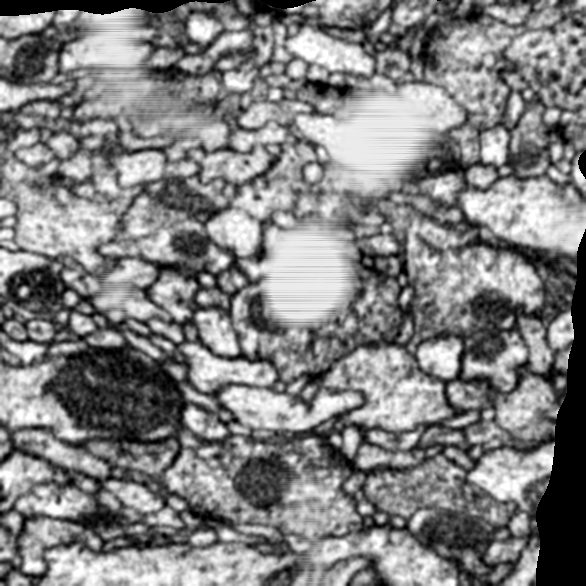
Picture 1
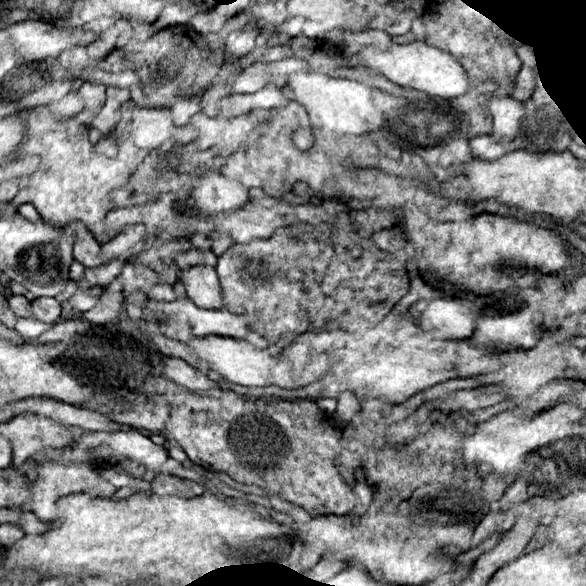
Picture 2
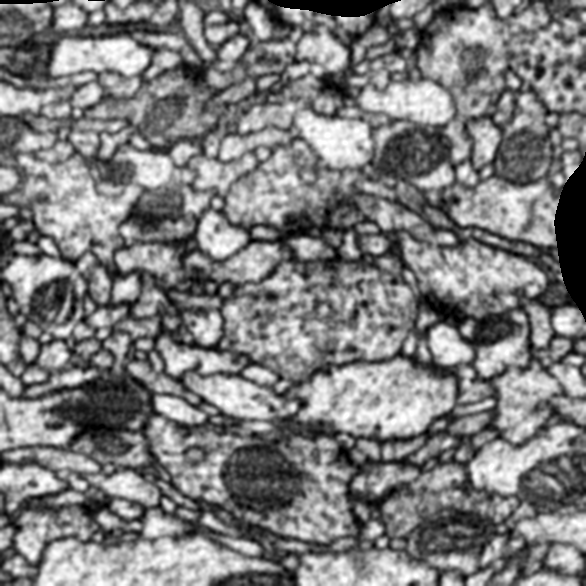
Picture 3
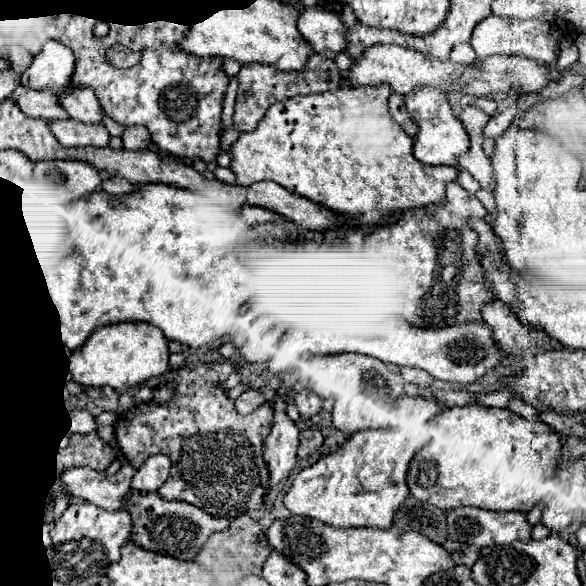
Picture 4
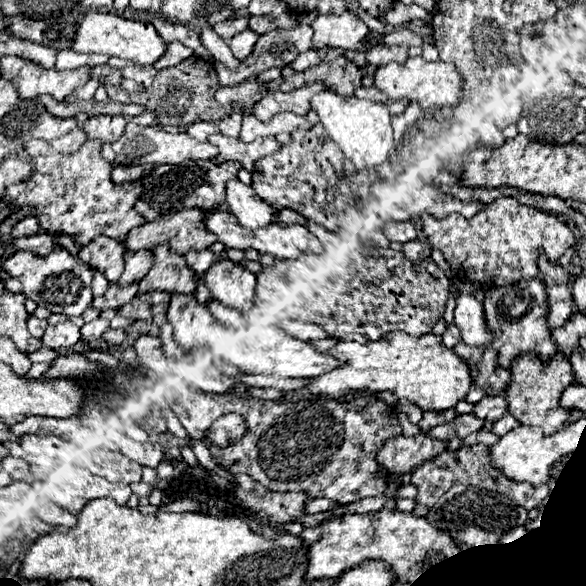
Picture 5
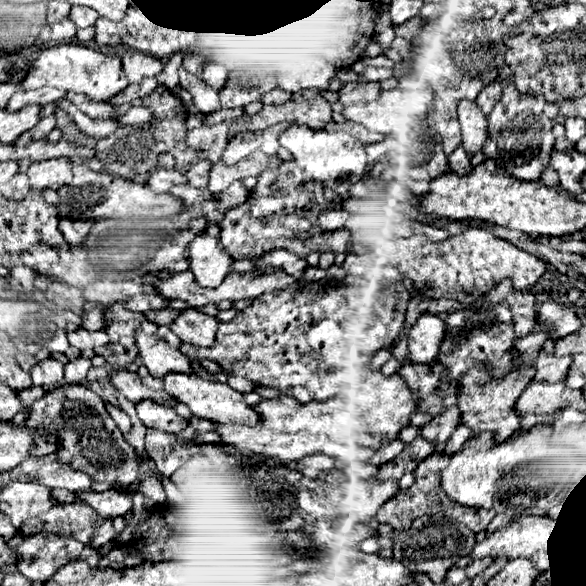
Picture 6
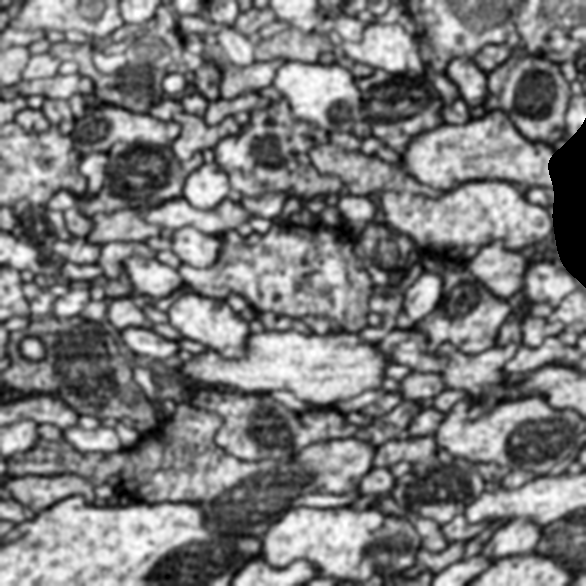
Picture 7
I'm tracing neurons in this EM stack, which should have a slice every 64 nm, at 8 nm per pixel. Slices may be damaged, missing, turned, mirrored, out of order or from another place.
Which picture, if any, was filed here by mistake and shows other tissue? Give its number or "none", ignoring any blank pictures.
4

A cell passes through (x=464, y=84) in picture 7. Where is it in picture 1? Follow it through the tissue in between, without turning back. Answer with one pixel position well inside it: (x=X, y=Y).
(x=495, y=143)

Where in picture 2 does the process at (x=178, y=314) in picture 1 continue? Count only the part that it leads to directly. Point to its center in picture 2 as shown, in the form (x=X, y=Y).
(x=162, y=256)

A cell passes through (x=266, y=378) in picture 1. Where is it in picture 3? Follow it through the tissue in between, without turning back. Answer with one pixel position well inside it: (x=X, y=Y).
(x=181, y=358)

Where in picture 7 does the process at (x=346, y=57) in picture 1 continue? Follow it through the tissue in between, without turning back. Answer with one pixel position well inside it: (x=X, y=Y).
(x=295, y=1)

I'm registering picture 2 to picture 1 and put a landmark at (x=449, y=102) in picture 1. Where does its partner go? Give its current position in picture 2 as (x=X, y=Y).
(x=456, y=67)

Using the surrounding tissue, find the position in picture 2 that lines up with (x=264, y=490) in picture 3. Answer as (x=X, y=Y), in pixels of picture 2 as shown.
(x=262, y=455)

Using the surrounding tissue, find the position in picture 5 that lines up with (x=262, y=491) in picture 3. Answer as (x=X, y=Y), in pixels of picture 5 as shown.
(x=299, y=457)

